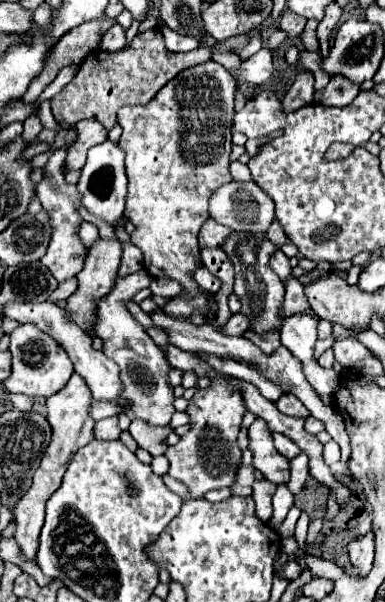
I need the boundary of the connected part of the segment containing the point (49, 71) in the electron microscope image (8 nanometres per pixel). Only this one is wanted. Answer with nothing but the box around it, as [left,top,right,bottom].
[24,17,112,101]

